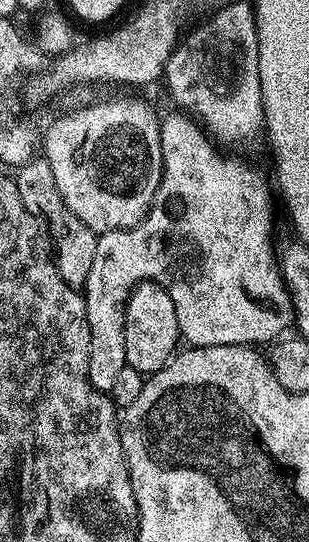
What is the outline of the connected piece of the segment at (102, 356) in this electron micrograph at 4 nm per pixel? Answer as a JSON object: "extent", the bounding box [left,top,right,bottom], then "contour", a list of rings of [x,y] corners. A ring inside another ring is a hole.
{"extent":[84,109,292,393],"contour":[[[178,109],[171,112],[171,115],[163,114],[160,119],[162,179],[149,211],[131,227],[101,232],[92,270],[88,272],[84,288],[90,334],[88,377],[98,391],[109,393],[120,369],[126,366],[126,300],[137,283],[159,283],[168,297],[172,297],[178,330],[190,347],[269,345],[292,323],[290,295],[280,282],[276,247],[274,251],[274,199],[265,177],[238,159],[225,159],[214,148],[217,146],[202,130],[198,120]]]}

